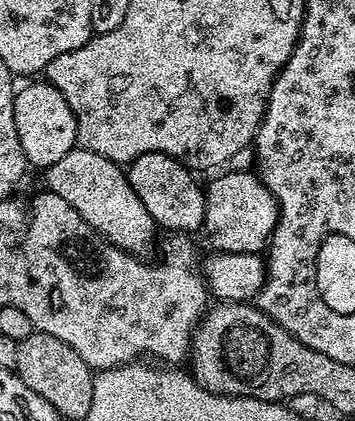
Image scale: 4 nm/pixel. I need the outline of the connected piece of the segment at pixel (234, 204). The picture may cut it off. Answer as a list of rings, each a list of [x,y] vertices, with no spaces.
[[[228,169],[226,172],[216,173],[215,176],[205,186],[202,233],[207,233],[208,240],[219,252],[259,254],[266,251],[271,233],[275,230],[275,222],[279,219],[279,205],[267,185],[260,180],[258,173],[251,170],[237,172]]]

